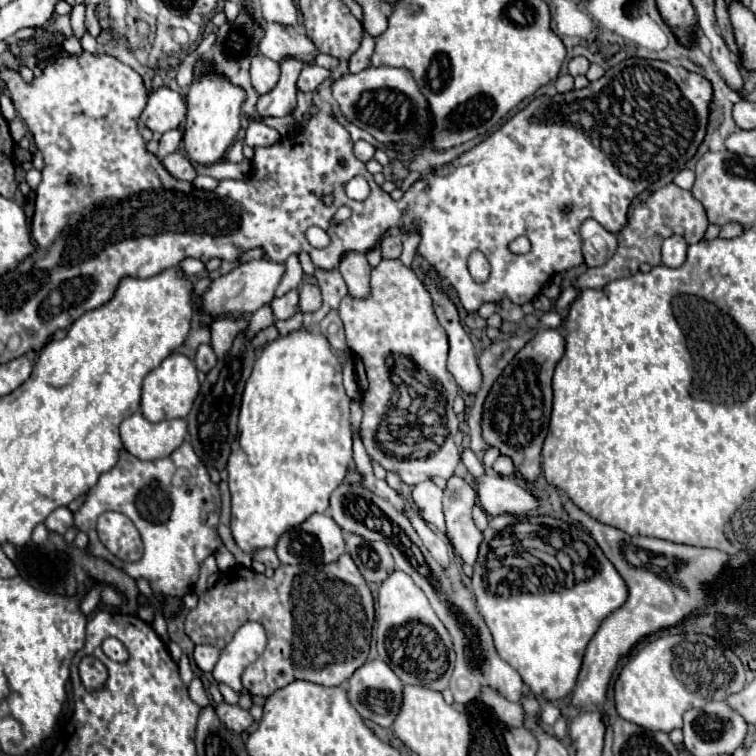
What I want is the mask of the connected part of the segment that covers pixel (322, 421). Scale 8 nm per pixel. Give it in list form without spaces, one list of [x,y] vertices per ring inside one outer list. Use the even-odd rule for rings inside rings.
[[[292,331],[282,339],[276,339],[272,343],[268,343],[262,353],[258,355],[252,375],[246,381],[244,387],[244,395],[242,395],[242,405],[240,405],[240,413],[238,413],[238,435],[232,443],[232,451],[226,463],[228,469],[228,487],[230,487],[230,495],[232,495],[232,519],[230,519],[230,529],[232,529],[232,537],[236,541],[236,545],[244,551],[244,553],[254,553],[256,549],[264,549],[264,547],[274,547],[280,539],[280,535],[284,535],[284,531],[304,523],[304,519],[308,519],[308,515],[312,513],[326,513],[328,511],[328,499],[332,495],[332,491],[344,481],[346,471],[348,471],[348,463],[352,461],[352,435],[350,435],[350,401],[348,395],[342,387],[342,365],[338,361],[338,357],[332,353],[328,341],[324,335],[316,335],[310,331]]]

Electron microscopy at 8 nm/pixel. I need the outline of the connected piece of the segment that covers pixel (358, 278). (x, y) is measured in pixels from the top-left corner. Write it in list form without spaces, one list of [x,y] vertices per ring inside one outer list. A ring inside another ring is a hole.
[[[344,255],[338,267],[340,275],[348,285],[348,295],[356,299],[370,297],[370,271],[372,267],[366,261],[366,255]]]

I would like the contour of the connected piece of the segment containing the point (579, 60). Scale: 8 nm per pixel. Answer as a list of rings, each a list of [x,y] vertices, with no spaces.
[[[574,57],[570,63],[568,63],[568,73],[572,75],[572,77],[576,77],[576,75],[584,75],[586,71],[588,71],[588,59],[586,57]]]

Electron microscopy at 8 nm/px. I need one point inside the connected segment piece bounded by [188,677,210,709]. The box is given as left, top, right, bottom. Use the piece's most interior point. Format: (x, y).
(197, 694)

